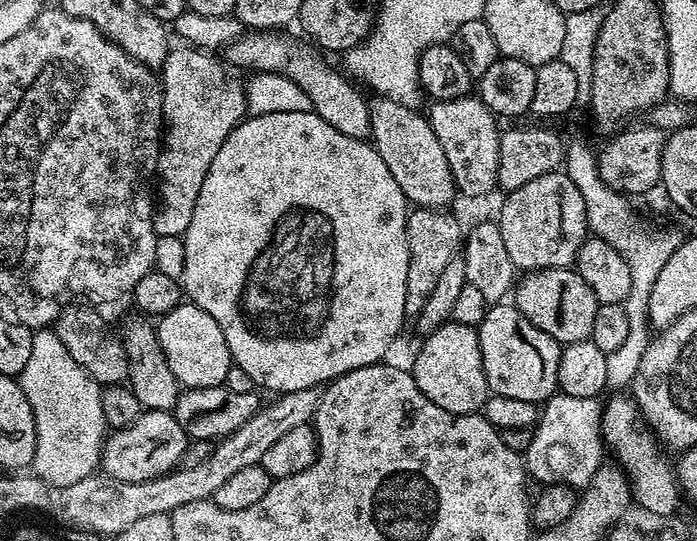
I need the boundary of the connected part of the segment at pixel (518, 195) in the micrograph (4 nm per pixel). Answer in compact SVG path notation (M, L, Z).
M562 170L548 172L505 195L498 223L507 254L517 269L529 272L538 268L562 268L575 261L578 249L563 235L560 224L558 188L564 184L565 173Z

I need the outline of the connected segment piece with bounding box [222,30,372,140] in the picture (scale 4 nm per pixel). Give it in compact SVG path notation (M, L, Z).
M248 30L237 36L222 53L234 67L245 68L248 74L272 72L275 76L285 76L307 94L311 111L330 122L334 130L355 140L364 140L371 133L372 119L368 113L369 101L364 100L361 89L343 71L335 72L311 43L284 34L280 30Z

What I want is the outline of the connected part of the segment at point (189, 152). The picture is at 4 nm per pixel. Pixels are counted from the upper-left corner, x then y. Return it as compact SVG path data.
M192 46L173 47L164 59L162 75L162 147L158 165L158 203L152 213L152 225L157 237L183 237L190 226L190 218L194 216L194 206L198 202L198 190L202 190L202 182L210 170L210 162L214 162L214 154L222 150L222 142L235 130L236 125L245 119L244 89L241 81L227 80L224 72L211 60L209 53L197 50Z

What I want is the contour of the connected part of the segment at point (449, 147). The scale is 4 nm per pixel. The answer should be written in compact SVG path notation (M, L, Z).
M472 94L457 100L442 100L431 106L432 129L438 142L442 142L457 189L468 196L484 196L491 188L495 189L501 129L496 128L498 120L494 113Z

